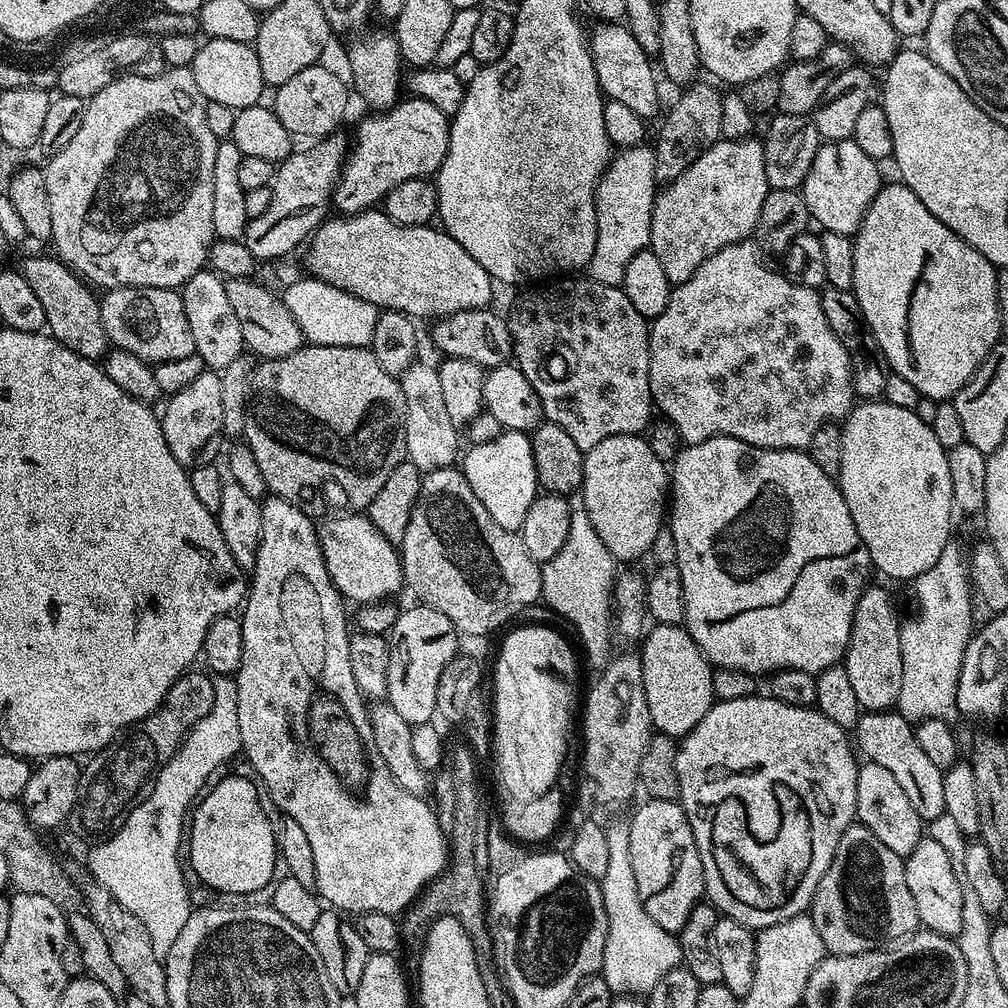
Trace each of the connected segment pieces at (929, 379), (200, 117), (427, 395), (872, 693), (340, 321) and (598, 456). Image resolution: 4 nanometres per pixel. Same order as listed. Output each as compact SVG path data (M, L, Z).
M902 182L895 183L885 183L881 187L874 202L870 202L864 220L860 223L860 229L855 234L852 291L856 294L863 323L874 334L874 338L878 338L878 346L882 350L882 354L886 354L889 369L895 375L906 378L906 382L913 384L914 390L918 390L921 396L929 396L931 400L937 402L948 402L955 397L956 391L976 373L978 366L986 358L986 354L990 354L990 350L1001 339L1000 307L996 301L998 269L986 258L982 258L982 254L978 254L978 250L974 250L974 246L970 246L962 238L958 238L958 234L954 234L954 230L950 230L950 226L938 222L938 218L934 218L934 214L930 214L930 210L926 210L926 206L922 206L922 198L918 198L918 194L914 194L914 190L910 190Z
M165 67L164 71L158 73L154 78L138 78L137 76L119 76L114 82L110 82L110 86L106 86L102 90L98 90L98 94L94 94L91 100L87 101L84 106L84 117L82 118L82 127L78 129L78 134L74 134L74 139L67 146L62 146L62 150L58 154L54 154L47 161L48 165L43 165L44 181L46 182L46 194L50 194L50 222L52 223L51 243L56 244L55 251L58 253L59 259L63 260L73 272L79 274L85 281L91 282L93 285L101 284L101 289L110 288L174 288L183 289L186 281L194 274L198 274L207 265L208 251L215 237L213 225L213 191L214 191L214 160L217 141L214 134L210 134L210 130L206 126L206 106L208 101L204 99L204 95L198 90L198 82L194 82L194 74L191 68L169 68Z
M415 362L398 377L400 389L406 402L406 414L404 415L404 437L406 438L406 450L408 451L406 458L411 464L418 466L421 473L433 472L439 468L453 467L462 452L462 447L460 448L462 436L461 433L460 436L456 433L459 432L458 426L454 422L450 422L450 414L446 410L442 395L442 386L438 379L439 373L440 369L435 363L422 364L422 362Z
M865 587L858 598L850 642L842 663L861 709L864 712L887 712L895 709L898 690L902 690L902 618L896 614L891 594L884 588L872 587Z
M299 278L282 292L284 305L294 316L294 322L298 322L305 341L326 346L369 347L378 315L375 306L354 298L349 292L337 292L334 286L321 280L307 279Z
M618 434L614 438L605 438L602 442L598 442L598 446L594 446L588 452L584 453L584 482L582 485L582 495L584 498L584 509L586 514L590 514L590 522L594 526L594 531L598 533L598 538L602 538L602 542L606 545L606 550L610 550L613 561L621 562L620 560L636 560L639 556L647 557L652 551L652 543L658 534L658 530L665 527L666 524L666 509L670 504L670 472L660 461L660 456L644 441L643 435L637 434Z

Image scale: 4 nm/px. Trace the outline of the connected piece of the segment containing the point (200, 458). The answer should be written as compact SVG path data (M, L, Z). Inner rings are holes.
M206 370L198 374L198 378L194 378L194 382L186 386L186 390L178 390L178 394L167 397L166 403L168 405L162 411L160 425L166 446L170 446L170 454L174 454L180 465L189 470L213 463L224 436L220 372Z

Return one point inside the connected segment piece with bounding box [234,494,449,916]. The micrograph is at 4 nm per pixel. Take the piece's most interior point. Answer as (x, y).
(304, 725)

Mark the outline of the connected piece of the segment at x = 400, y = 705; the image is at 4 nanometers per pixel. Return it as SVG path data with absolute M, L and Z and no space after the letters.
M417 603L416 608L408 608L397 615L391 632L387 633L388 653L390 660L386 670L388 694L386 702L406 718L410 725L427 724L437 715L435 699L438 691L438 680L450 661L458 655L456 627L438 614L438 610L427 604Z

